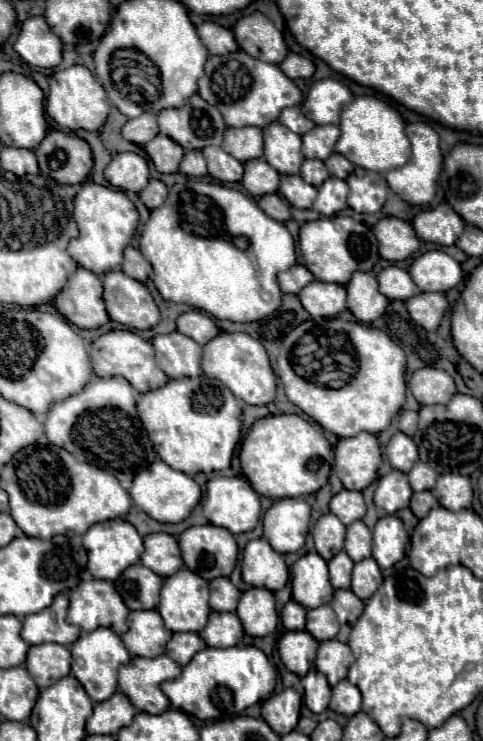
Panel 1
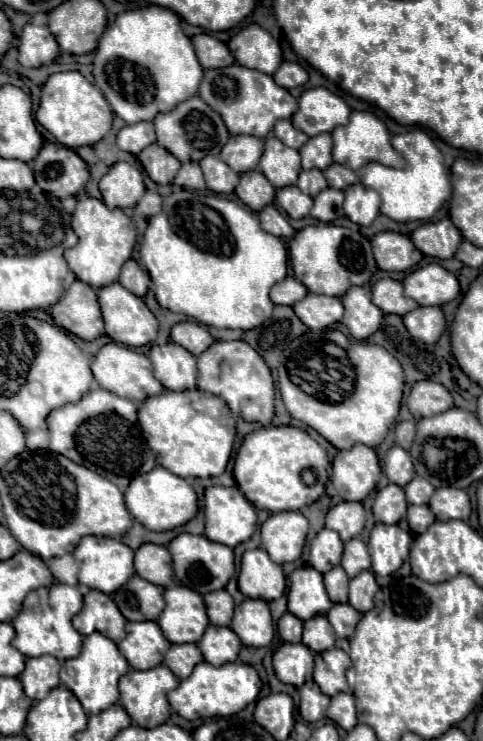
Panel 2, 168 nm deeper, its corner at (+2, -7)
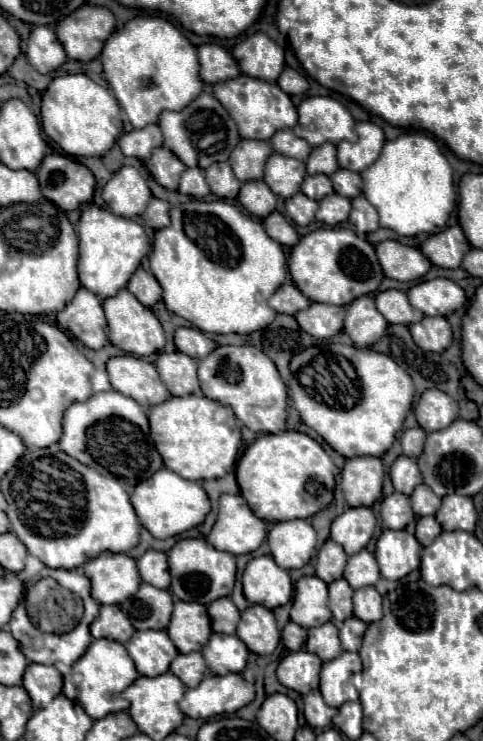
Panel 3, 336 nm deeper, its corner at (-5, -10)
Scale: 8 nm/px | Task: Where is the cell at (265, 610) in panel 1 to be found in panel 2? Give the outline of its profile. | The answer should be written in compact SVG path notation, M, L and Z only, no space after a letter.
M246 598L240 608L236 606L232 630L240 636L244 646L268 646L274 636L274 622L268 604L264 600Z

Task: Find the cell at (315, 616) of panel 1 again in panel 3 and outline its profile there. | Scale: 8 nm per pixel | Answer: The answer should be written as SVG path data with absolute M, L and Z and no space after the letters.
M329 621L325 625L309 629L307 651L319 655L319 659L323 659L323 661L331 661L337 655L341 655L343 649L341 649L341 643L339 643L339 631L337 631L337 627Z

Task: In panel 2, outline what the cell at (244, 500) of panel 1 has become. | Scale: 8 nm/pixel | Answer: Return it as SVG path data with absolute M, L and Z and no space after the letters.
M212 486L204 494L204 516L206 516L206 536L214 542L234 548L246 542L258 524L256 508L238 486Z

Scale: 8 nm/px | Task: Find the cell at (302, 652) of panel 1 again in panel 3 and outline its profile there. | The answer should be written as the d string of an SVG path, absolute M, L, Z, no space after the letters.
M309 651L287 653L277 667L277 679L287 689L307 695L309 691L319 687L321 663L323 661Z

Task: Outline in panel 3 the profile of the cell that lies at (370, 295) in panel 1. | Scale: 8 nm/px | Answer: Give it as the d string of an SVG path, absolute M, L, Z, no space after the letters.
M371 295L359 297L347 307L343 331L351 337L355 347L371 347L383 337L385 329L387 329L387 321L377 311Z

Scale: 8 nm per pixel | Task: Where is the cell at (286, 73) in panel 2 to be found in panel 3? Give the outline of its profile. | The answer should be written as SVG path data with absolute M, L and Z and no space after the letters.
M291 67L283 69L283 75L279 75L277 85L283 91L287 91L287 95L303 95L309 89L307 79L301 73L297 73L295 69L291 69Z

